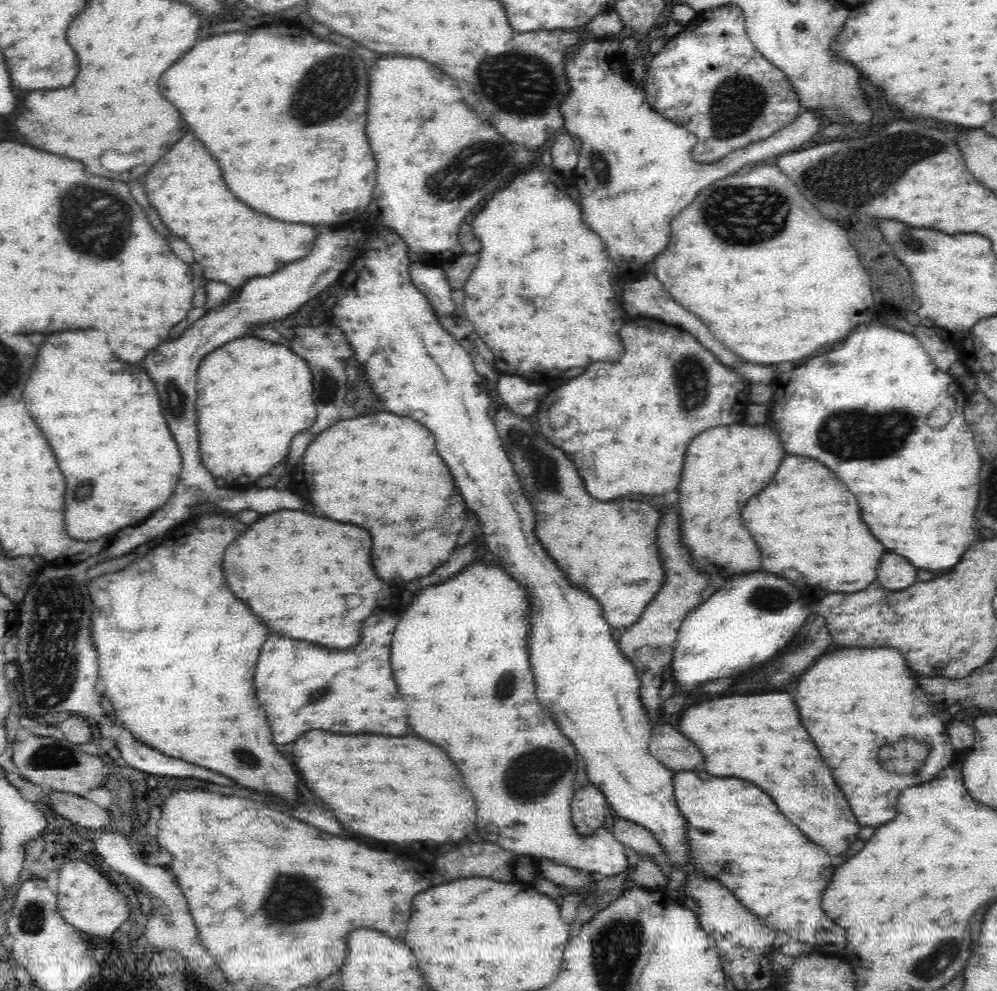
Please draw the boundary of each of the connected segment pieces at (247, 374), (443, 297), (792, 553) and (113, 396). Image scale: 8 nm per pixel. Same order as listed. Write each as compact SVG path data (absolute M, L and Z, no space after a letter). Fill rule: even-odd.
M254 336L234 339L205 356L198 372L198 434L202 464L210 468L214 478L224 478L228 484L238 480L242 489L258 488L258 478L266 476L270 468L280 464L290 448L290 440L310 428L316 420L316 408L312 404L312 376L306 362L292 354L286 346L272 344ZM238 476L248 476L253 482L243 483Z
M421 261L412 262L410 266L410 281L420 289L433 310L442 316L456 316L458 306L451 299L452 288L448 284L445 272L436 263L424 264Z
M788 456L782 460L774 480L758 496L752 496L748 500L746 508L742 510L742 522L750 530L758 544L758 550L762 552L762 568L790 582L800 576L800 582L804 586L798 590L812 590L810 596L816 601L822 594L826 596L830 592L850 594L856 590L864 590L872 580L876 580L880 558L886 552L886 548L870 534L868 526L860 520L860 508L856 506L856 500L848 492L848 488L840 484L826 466L806 456Z
M72 330L72 332L56 332L52 336L46 338L46 342L40 346L38 356L36 356L36 368L30 374L30 380L24 388L24 396L26 396L26 410L30 412L30 416L34 418L34 422L38 424L38 428L42 430L44 438L50 442L60 470L66 476L66 532L82 542L88 540L96 540L104 534L116 532L120 528L126 528L130 524L142 524L146 518L152 516L152 512L156 508L160 508L170 496L172 490L176 486L176 482L180 480L180 470L182 470L182 458L178 452L178 446L174 444L174 438L170 436L168 424L162 416L162 408L160 408L160 398L154 390L152 380L148 378L148 374L144 372L144 368L126 368L126 364L122 364L120 360L114 360L114 354L110 352L110 346L106 342L106 336L102 336L102 332L94 332L94 330Z

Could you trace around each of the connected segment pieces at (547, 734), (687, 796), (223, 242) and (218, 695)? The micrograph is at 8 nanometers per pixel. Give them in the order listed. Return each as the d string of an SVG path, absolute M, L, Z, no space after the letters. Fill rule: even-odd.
M497 560L496 568L494 568L494 564L474 562L468 568L464 568L456 578L450 578L444 584L436 584L436 586L428 586L428 588L420 590L422 594L416 596L412 606L406 608L406 612L400 618L398 626L395 626L390 658L392 658L394 680L398 684L400 694L404 696L406 706L408 706L408 724L418 736L442 746L448 752L448 756L454 756L452 762L456 762L456 766L458 766L458 770L460 770L460 774L464 778L464 784L468 786L468 790L476 798L476 818L478 818L476 830L478 830L478 834L482 838L486 838L490 842L496 842L498 846L502 846L504 850L514 852L514 854L530 854L530 856L536 856L536 858L554 860L558 864L578 868L580 871L598 873L600 876L609 877L620 874L626 871L629 866L629 857L625 852L625 846L603 827L595 830L590 836L582 836L578 835L578 832L574 829L574 824L572 824L571 805L573 794L576 791L574 790L574 780L578 768L578 764L576 764L578 754L574 752L574 746L562 736L550 713L538 704L536 682L528 658L529 652L527 652L531 616L529 596L526 595L525 586L522 588L523 584L514 584L517 580L510 580L510 576L506 576L500 570L503 570L503 568L501 568L501 564Z
M674 772L673 785L679 812L688 820L687 834L690 836L687 844L691 864L703 876L718 878L722 886L734 892L736 898L752 914L766 922L766 926L786 930L792 938L798 938L798 942L806 942L824 954L828 954L828 946L830 954L838 954L842 952L842 948L846 948L846 932L842 932L842 928L838 928L834 920L828 928L828 916L820 906L822 894L826 890L826 880L830 880L830 876L834 874L830 856L818 844L810 842L794 824L790 824L782 816L774 800L766 796L766 792L762 792L748 780L716 778L708 772Z
M188 132L174 148L164 156L164 168L158 168L146 182L146 194L150 204L160 214L162 222L172 234L184 238L192 250L196 262L204 268L206 280L220 280L238 289L252 276L268 276L278 272L280 266L300 260L306 252L312 252L316 232L308 224L282 224L270 220L246 208L226 188L218 164L202 148L202 142Z
M200 514L198 520L170 532L160 548L150 550L148 556L128 562L124 570L88 581L85 593L92 607L92 643L98 653L100 678L106 684L104 694L113 704L115 718L134 738L166 756L218 770L240 786L260 794L276 794L292 804L298 798L298 776L270 740L270 726L254 690L254 668L268 632L262 620L222 584L224 550L246 528L238 520Z

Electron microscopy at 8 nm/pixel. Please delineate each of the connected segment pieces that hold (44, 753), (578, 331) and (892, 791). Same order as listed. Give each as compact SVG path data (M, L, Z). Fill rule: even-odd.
M30 735L23 742L14 742L14 764L19 774L30 783L46 789L84 796L92 788L100 788L105 780L104 763L100 757L84 754L78 745L50 737Z
M532 170L514 178L498 192L472 222L474 234L482 244L478 264L468 278L464 314L472 322L476 334L496 356L501 374L526 376L534 384L544 384L544 372L550 368L570 370L590 364L590 360L622 356L616 320L623 317L624 301L618 302L612 290L612 268L606 248L586 224L582 224L578 204L568 196L564 180L556 172ZM594 308L602 308L594 328Z
M844 648L844 650L838 650L836 654L826 654L826 656L822 656L822 658L818 658L818 662L800 676L798 692L796 692L794 700L796 700L796 706L798 706L802 724L806 726L806 730L810 732L810 736L814 738L814 742L816 742L816 746L818 746L824 762L826 762L826 766L832 770L832 776L834 776L836 784L842 786L842 790L844 790L844 794L846 794L846 800L848 800L850 806L852 806L852 812L854 812L858 824L862 824L862 826L882 826L882 824L894 820L894 816L896 816L896 802L898 802L900 790L904 790L904 788L908 788L908 786L916 786L916 782L918 782L916 776L912 776L912 774L922 768L922 774L924 774L924 780L922 780L922 782L928 782L928 780L936 778L938 772L941 772L942 768L946 768L955 758L956 750L952 746L951 740L946 733L946 724L942 722L942 716L940 716L941 709L940 712L938 712L938 710L934 708L934 704L930 702L926 693L917 684L914 684L914 680L910 678L910 670L908 670L908 666L906 666L904 656L898 654L894 648ZM906 736L908 736L908 738L914 738L914 740L920 740L920 742L914 742L914 740L898 742L898 740L902 740L902 738L906 738Z

